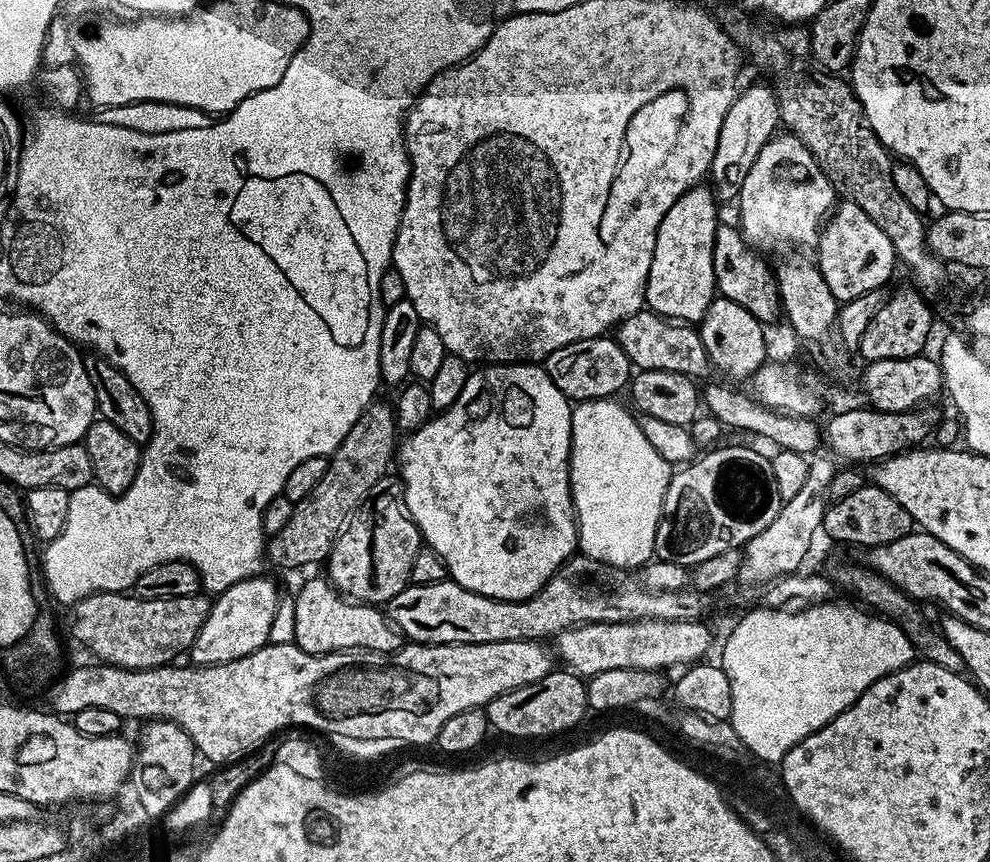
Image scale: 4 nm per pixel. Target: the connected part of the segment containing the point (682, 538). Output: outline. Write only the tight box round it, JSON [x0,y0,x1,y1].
[655,444,782,566]

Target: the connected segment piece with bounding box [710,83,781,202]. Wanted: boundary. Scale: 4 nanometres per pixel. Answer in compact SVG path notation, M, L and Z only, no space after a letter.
M767 83L752 84L737 95L730 110L726 110L726 118L722 118L722 130L718 134L718 146L710 169L710 187L717 201L739 201L742 182L746 182L746 174L750 174L754 158L758 158L762 146L777 135L780 127L778 102Z

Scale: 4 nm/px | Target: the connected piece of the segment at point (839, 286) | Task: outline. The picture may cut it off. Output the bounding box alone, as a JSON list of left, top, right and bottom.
[814,199,898,302]

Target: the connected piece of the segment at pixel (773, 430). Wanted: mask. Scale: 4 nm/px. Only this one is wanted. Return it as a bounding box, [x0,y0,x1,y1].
[701,383,822,454]

